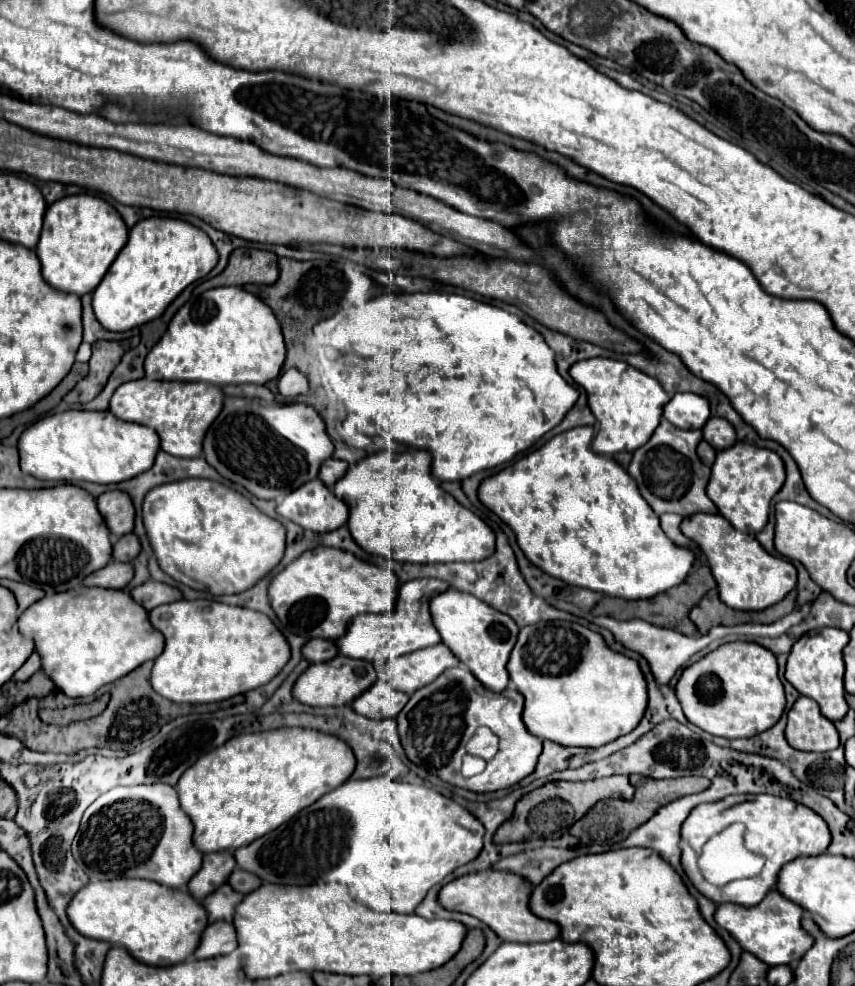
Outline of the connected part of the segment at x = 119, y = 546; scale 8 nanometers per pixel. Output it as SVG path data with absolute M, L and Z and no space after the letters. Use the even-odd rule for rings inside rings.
M136 533L122 535L114 541L114 559L118 561L132 561L140 553L140 539Z

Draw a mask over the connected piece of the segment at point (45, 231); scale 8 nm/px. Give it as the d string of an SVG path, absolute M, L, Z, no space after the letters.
M70 195L48 207L36 253L42 263L42 275L54 289L64 293L76 293L82 297L84 293L90 293L98 287L98 283L106 275L108 267L112 265L120 249L126 245L126 241L128 241L128 227L120 217L120 213L108 201L94 195Z

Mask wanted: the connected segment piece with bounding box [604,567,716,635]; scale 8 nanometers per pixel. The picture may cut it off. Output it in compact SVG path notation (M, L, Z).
M702 567L702 571L692 571L688 575L688 579L684 583L680 583L678 587L672 587L670 591L666 593L660 593L648 601L624 601L624 599L618 599L618 601L612 601L612 599L604 599L604 613L612 613L612 609L616 609L616 617L618 619L632 619L632 617L640 617L644 621L650 621L654 625L660 625L660 627L674 627L680 631L680 633L686 633L686 635L696 635L698 629L696 625L690 621L688 613L690 609L702 599L704 593L708 593L710 589L716 587L716 581L712 577L712 571L710 567Z

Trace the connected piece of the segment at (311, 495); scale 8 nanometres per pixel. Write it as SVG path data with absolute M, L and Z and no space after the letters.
M312 479L298 491L286 495L276 511L316 533L334 531L348 521L348 505L342 503L320 479Z

